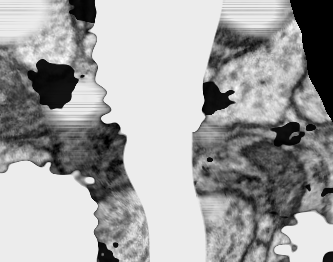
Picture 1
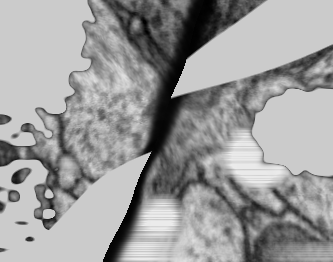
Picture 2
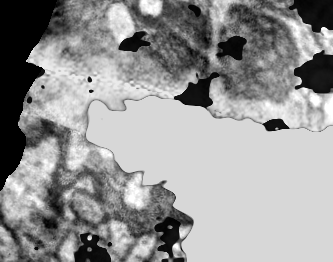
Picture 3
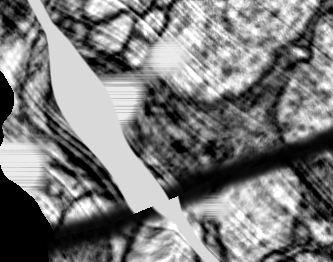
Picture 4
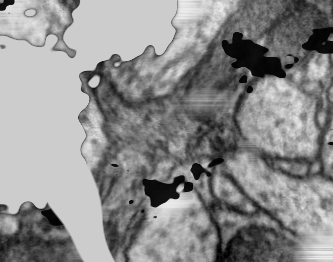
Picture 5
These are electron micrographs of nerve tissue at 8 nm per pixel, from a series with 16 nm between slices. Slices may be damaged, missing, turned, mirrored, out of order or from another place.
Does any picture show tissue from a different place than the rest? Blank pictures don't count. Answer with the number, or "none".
3

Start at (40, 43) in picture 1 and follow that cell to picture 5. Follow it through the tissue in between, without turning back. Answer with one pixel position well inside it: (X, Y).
(281, 123)

